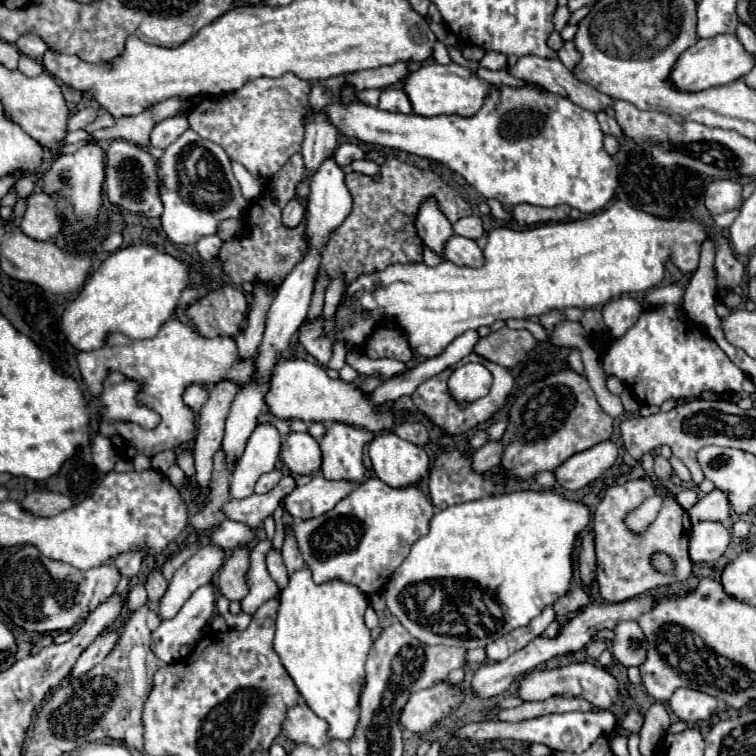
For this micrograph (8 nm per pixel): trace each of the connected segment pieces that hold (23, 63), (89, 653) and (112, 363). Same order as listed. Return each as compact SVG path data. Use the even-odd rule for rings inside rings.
M21 56L19 58L19 70L25 74L25 76L39 76L41 74L41 64L29 56Z
M105 632L105 634L101 634L101 636L79 656L77 664L75 664L73 670L71 670L69 680L77 680L77 678L83 676L85 672L89 672L95 664L99 664L99 662L111 652L111 648L115 646L117 638L119 638L117 632Z
M171 318L161 326L159 334L149 340L131 342L131 338L123 334L113 334L107 338L107 344L101 350L79 352L77 362L79 362L81 376L89 392L93 394L93 398L97 398L103 392L103 382L109 372L121 372L129 380L139 382L141 388L137 394L137 402L141 406L155 410L161 416L161 422L153 430L145 430L133 422L101 420L99 432L113 440L115 448L119 450L123 458L125 458L125 444L135 448L137 454L151 458L163 450L181 448L183 444L189 443L195 437L196 427L193 413L183 402L185 388L191 384L211 388L223 380L233 382L239 388L243 388L253 380L257 352L249 358L241 358L237 352L235 338L229 338L229 336L205 338L197 330L193 330L189 324L183 324L177 318ZM181 427L188 432L181 432Z

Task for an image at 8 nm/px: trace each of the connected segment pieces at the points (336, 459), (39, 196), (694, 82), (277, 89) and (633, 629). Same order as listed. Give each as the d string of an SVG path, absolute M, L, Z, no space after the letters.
M333 422L331 426L327 426L325 436L319 440L323 452L323 476L327 480L361 482L365 476L365 466L361 462L363 446L371 438L371 432L353 428L349 424Z
M43 192L29 194L19 228L35 240L55 238L61 232L61 218L55 210L53 200Z
M719 34L713 38L697 40L691 48L687 48L677 58L677 64L673 66L673 72L669 74L669 82L673 84L673 88L677 88L681 92L701 92L701 90L707 90L713 86L721 86L721 84L739 80L753 66L755 66L755 58L749 52L745 52L745 48L737 40L737 36Z
M291 72L281 78L257 78L239 90L203 96L201 102L187 112L187 122L191 130L219 144L231 160L243 164L253 176L271 178L293 154L301 152L309 92L311 82Z
M621 622L613 628L613 656L623 666L639 666L647 656L647 640L637 622Z

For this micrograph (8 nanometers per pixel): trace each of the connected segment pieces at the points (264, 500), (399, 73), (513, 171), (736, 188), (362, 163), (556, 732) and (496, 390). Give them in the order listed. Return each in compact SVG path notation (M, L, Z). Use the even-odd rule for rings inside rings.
M285 476L271 492L267 494L253 494L245 500L227 500L223 504L223 514L229 518L229 520L235 520L235 522L241 522L241 524L247 524L251 528L259 526L267 516L273 514L273 510L283 502L283 498L295 488L295 480L291 476Z
M395 62L391 66L379 66L373 70L361 70L361 72L353 72L353 74L327 78L327 82L323 82L323 84L333 94L337 94L343 84L351 84L351 86L361 88L361 90L365 90L365 88L389 88L389 86L403 82L407 74L409 74L409 64L407 62Z
M495 86L485 98L483 108L471 118L425 118L417 114L391 114L363 102L353 102L349 106L335 102L327 108L327 114L337 126L337 130L349 138L359 138L367 144L399 148L447 164L451 170L459 172L479 194L483 194L485 198L495 198L503 206L517 206L525 202L551 208L559 204L569 204L583 214L595 214L613 198L617 188L617 166L613 158L603 150L603 132L595 114L551 92Z
M713 180L705 190L705 208L711 216L743 206L743 186L737 180Z
M357 160L357 162L349 164L349 166L345 166L345 170L347 172L357 170L361 174L367 174L367 176L373 176L373 178L379 176L379 164L377 162L371 162L371 160Z
M591 710L591 712L565 712L565 714L549 714L549 716L539 716L533 720L525 720L519 724L511 722L481 722L481 724L467 724L461 730L457 730L457 738L467 738L467 740L495 740L495 738L513 738L529 744L545 744L553 750L565 750L565 752L585 752L593 740L599 736L609 736L617 726L617 718L610 710Z
M469 354L467 358L463 358L463 360L459 362L459 366L465 364L465 362L481 362L481 364L493 374L493 386L491 386L491 390L489 390L487 396L483 396L483 398L479 398L479 400L475 400L475 402L469 402L469 404L459 404L459 402L449 394L449 390L447 390L447 378L449 378L449 374L451 374L451 370L453 370L451 366L445 368L441 374L429 378L427 382L423 382L423 384L413 392L413 396L411 396L413 402L415 402L415 406L417 406L417 410L423 412L427 418L431 418L435 424L439 424L439 426L441 426L443 430L447 430L449 434L469 432L469 430L475 428L477 424L489 420L489 418L503 406L503 402L505 402L509 390L513 388L513 376L511 376L511 372L509 372L507 368L503 368L503 366L499 366L499 364L493 364L493 362L489 362L489 360L485 360L483 356L477 356L477 354Z

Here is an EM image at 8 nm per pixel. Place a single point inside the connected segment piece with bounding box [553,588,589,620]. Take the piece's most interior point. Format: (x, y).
(577, 598)

